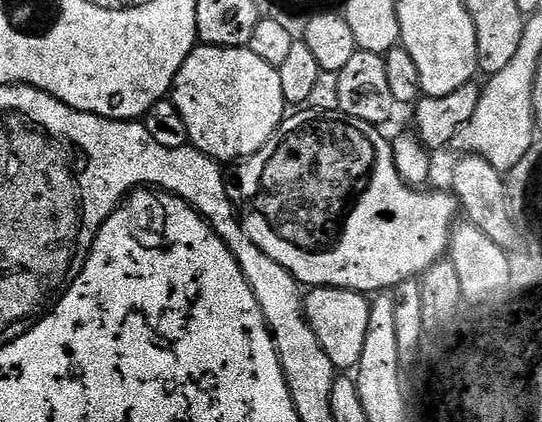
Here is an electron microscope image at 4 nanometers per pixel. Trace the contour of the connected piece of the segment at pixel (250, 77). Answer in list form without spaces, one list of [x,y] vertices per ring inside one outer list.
[[[194,47],[175,77],[171,98],[183,113],[190,144],[222,165],[259,153],[287,115],[277,68],[255,57],[248,47]]]

